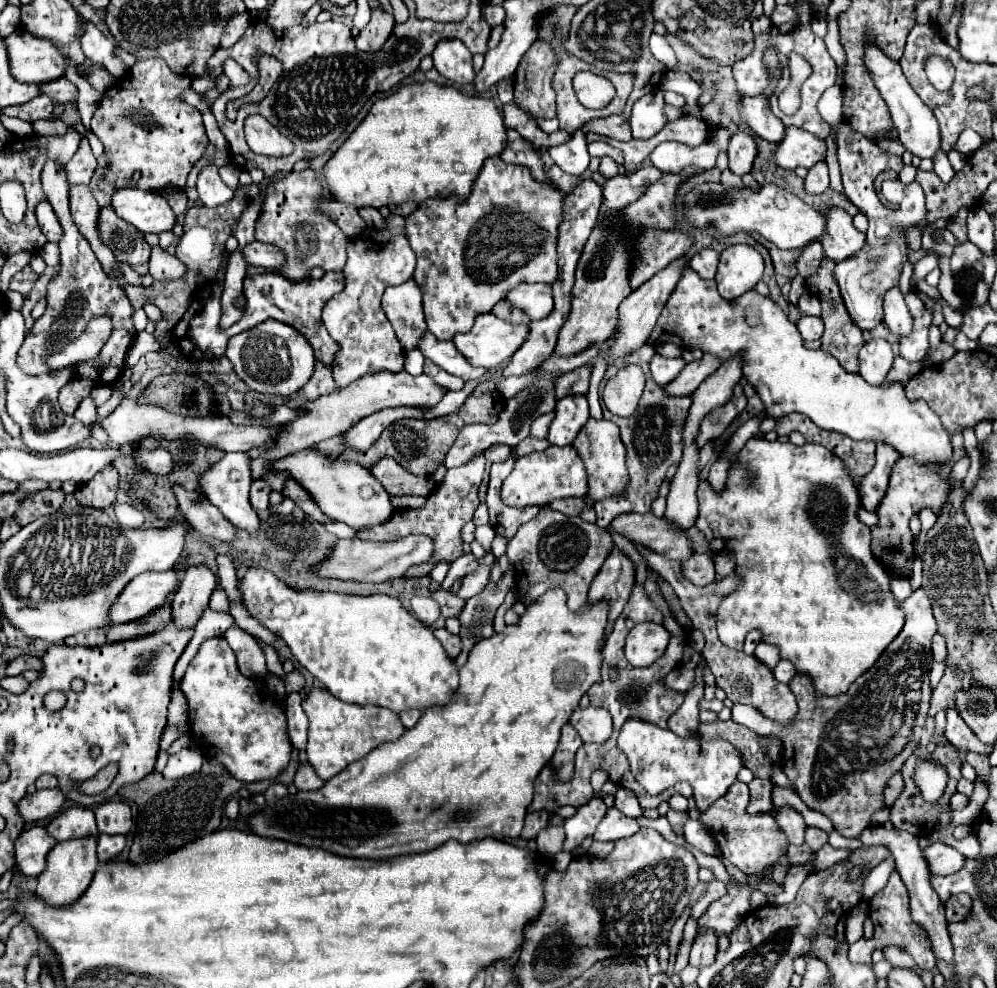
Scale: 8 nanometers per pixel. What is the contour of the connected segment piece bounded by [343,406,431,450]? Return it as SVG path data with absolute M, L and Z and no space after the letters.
M387 408L387 410L379 410L367 418L363 418L359 424L355 424L351 430L347 430L343 434L345 442L349 448L355 448L355 450L367 450L373 442L377 442L377 438L381 436L381 432L395 424L397 420L403 420L403 418L417 418L417 420L423 420L425 414L429 412L431 408Z

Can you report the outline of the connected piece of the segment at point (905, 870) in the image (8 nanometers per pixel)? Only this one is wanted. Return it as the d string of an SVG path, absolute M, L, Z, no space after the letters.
M873 826L873 828L865 828L863 830L863 846L885 846L893 858L895 858L895 866L909 890L911 896L911 916L913 920L929 934L933 952L937 956L937 960L945 960L951 962L953 958L953 948L951 948L951 940L947 934L947 920L945 920L945 910L935 894L935 890L931 888L931 874L929 874L929 866L919 850L919 842L917 836L909 834L909 832L901 832L895 828L885 828L885 826Z

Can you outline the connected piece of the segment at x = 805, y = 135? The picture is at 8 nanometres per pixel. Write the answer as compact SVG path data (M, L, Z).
M791 126L785 130L785 138L779 144L775 162L785 170L795 170L799 166L813 168L817 160L825 160L825 156L827 156L825 140L819 140L813 134Z

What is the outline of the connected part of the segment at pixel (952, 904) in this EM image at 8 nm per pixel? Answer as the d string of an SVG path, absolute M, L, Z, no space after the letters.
M957 894L947 902L947 906L949 906L949 922L959 922L971 910L971 900L967 894Z

